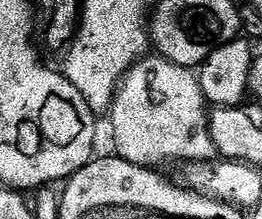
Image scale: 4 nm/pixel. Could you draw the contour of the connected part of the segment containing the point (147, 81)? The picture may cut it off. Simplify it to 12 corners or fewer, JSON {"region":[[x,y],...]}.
{"region":[[143,56],[108,113],[115,156],[211,162],[199,76]]}

